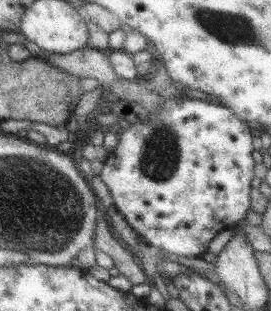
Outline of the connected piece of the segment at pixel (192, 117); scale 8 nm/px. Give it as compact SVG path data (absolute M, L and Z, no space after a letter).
M179 97L174 99L163 99L161 101L161 104L159 104L159 107L156 110L150 110L148 111L148 114L144 121L138 121L137 123L130 123L129 127L126 128L126 130L122 130L122 133L118 135L117 137L117 143L115 144L115 147L113 150L107 155L107 157L103 161L103 167L99 173L100 180L104 182L104 184L107 186L107 189L109 190L110 196L112 197L113 205L115 206L116 210L120 213L120 216L123 217L123 219L127 222L128 226L132 228L132 230L136 233L138 233L140 236L142 236L143 240L148 244L155 246L158 249L164 250L166 252L171 252L172 254L177 254L178 256L185 256L188 258L198 258L201 257L202 254L207 252L207 244L214 238L214 235L217 232L220 232L220 230L233 228L237 220L244 217L246 214L246 211L249 208L249 192L251 189L250 186L250 179L254 176L254 160L252 159L252 156L250 153L252 152L252 137L250 135L250 128L248 125L246 125L246 122L244 122L242 119L239 119L229 108L226 108L225 106L222 106L220 103L214 102L214 100L207 102L202 101L202 99L192 99L187 97Z

